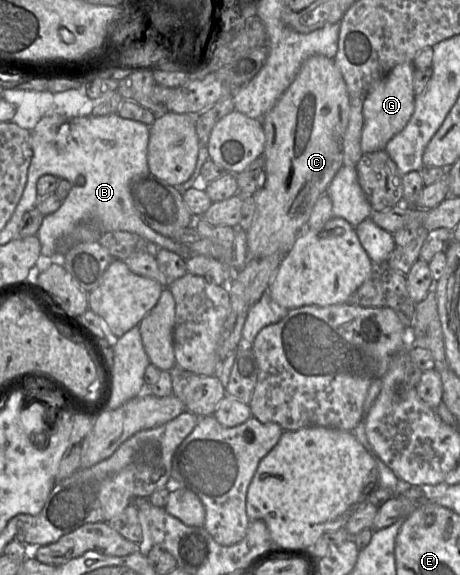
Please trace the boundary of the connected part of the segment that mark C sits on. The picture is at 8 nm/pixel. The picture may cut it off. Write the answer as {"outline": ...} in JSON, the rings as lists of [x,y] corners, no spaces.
{"outline":[[[323,55],[308,57],[295,79],[274,107],[261,119],[266,136],[264,186],[253,194],[255,212],[246,231],[248,260],[287,253],[297,236],[306,228],[317,200],[324,194],[343,167],[343,139],[350,113],[350,99],[344,78],[333,58]]]}

